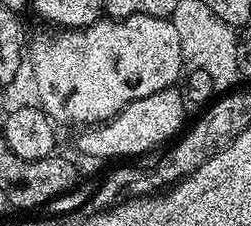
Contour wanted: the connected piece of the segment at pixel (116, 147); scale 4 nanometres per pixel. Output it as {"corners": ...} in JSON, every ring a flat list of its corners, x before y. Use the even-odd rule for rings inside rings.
{"corners":[[170,88,155,92,151,96,143,96,143,100,127,104,127,108,120,110,108,122,82,129,78,133,81,135,77,138,76,153,97,156,104,160,136,159,133,158,136,154,145,154,156,146,164,147,172,143,186,125,185,110,187,111,187,103,180,89]]}

